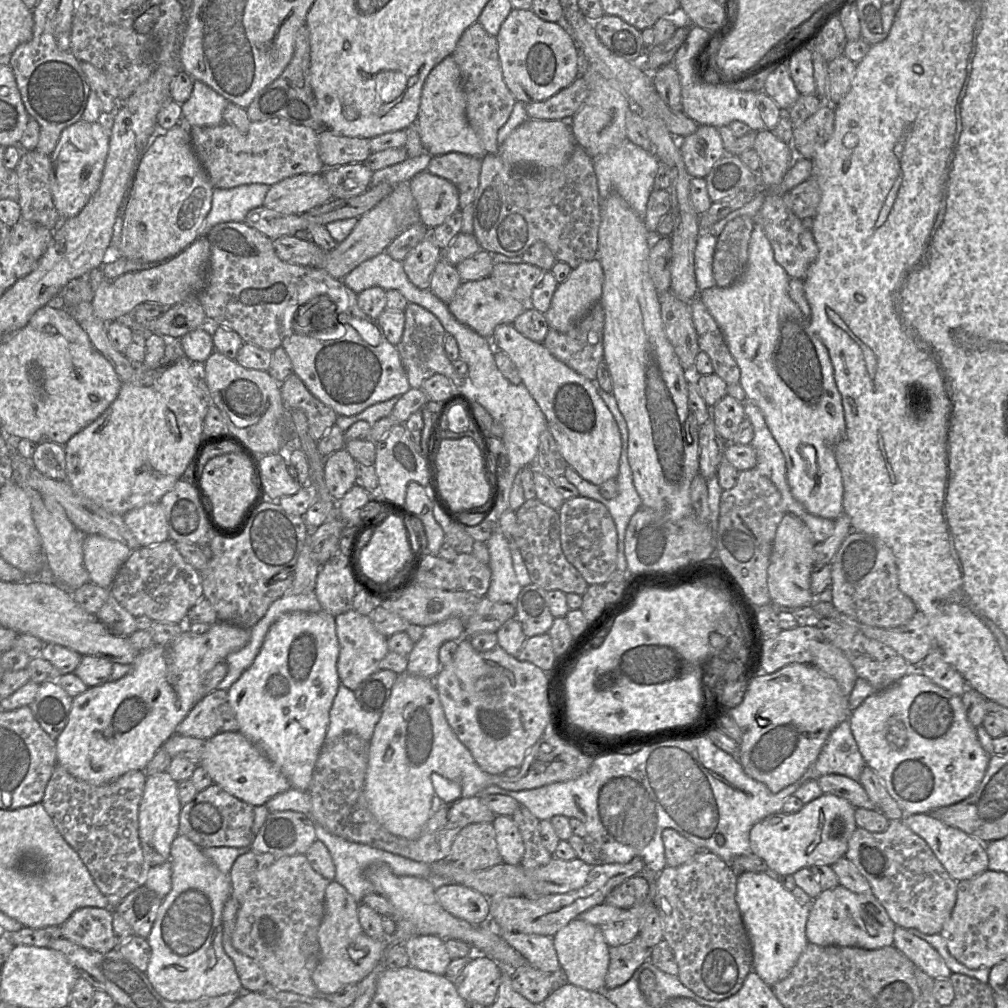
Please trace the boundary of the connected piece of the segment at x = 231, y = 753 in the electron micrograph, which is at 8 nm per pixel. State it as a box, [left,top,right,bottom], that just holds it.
[194,731,291,806]

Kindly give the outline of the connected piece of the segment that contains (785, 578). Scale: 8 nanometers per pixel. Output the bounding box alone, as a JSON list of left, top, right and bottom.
[768,513,816,607]

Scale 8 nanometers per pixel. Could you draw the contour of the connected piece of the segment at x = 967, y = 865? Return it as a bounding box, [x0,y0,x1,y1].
[905,813,988,882]

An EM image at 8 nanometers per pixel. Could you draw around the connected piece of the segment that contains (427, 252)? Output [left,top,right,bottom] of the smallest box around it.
[402,233,443,289]

